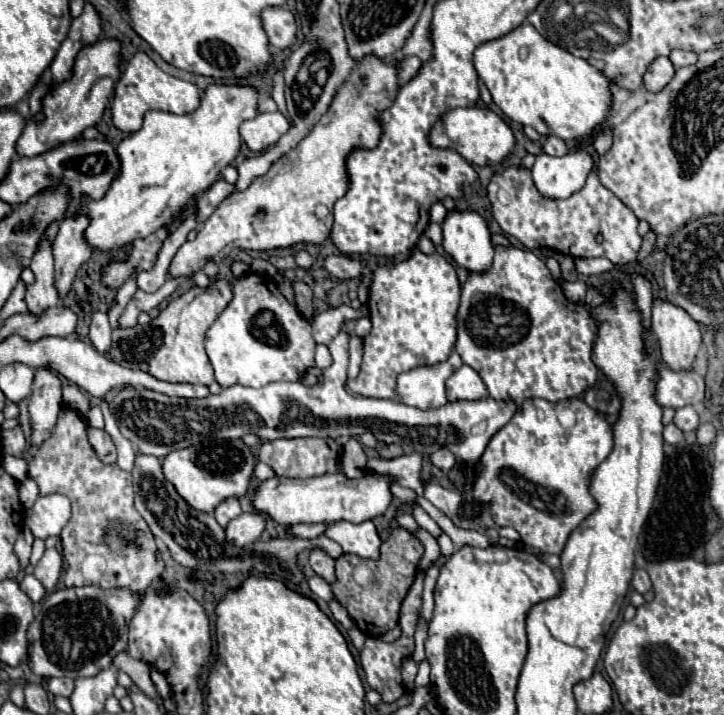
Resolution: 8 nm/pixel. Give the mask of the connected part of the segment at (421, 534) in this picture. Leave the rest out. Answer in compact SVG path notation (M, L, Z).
M417 530L415 536L417 536L417 538L423 542L423 546L425 546L425 554L423 554L423 558L421 558L419 568L421 568L423 572L427 572L429 566L431 566L435 560L439 560L439 556L441 556L439 544L437 544L437 540L435 540L427 530Z

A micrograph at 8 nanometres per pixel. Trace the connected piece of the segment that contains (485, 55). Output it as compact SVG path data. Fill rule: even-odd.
M529 22L521 24L519 28L511 30L509 34L485 42L475 50L475 70L479 78L489 88L493 102L501 108L505 116L509 116L513 122L533 126L541 136L559 136L561 140L581 140L589 138L599 124L605 122L613 96L611 96L611 80L607 76L593 68L587 60L577 58L569 54L567 50L547 42Z

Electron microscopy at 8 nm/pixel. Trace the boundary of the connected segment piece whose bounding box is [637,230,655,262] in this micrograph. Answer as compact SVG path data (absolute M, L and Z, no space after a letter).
M649 230L645 236L643 236L643 244L641 244L641 250L637 254L637 262L641 262L643 258L647 258L655 248L655 234Z

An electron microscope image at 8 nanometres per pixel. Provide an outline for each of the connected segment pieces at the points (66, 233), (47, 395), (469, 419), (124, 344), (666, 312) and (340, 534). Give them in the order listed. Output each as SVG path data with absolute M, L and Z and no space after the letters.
M67 216L61 222L59 234L53 242L53 256L55 256L55 288L59 292L59 298L63 300L67 292L71 290L71 284L75 280L77 270L83 262L91 256L91 246L85 242L83 232L87 228L89 220L87 216Z
M39 368L35 372L33 394L29 400L29 414L31 414L31 444L39 446L49 436L57 422L57 416L63 408L61 402L61 382L55 372L47 368Z
M339 332L331 344L333 366L321 370L325 378L321 384L303 386L301 382L273 382L261 388L231 386L217 396L201 400L171 398L167 394L145 388L123 388L109 408L119 424L121 434L135 444L141 454L165 458L173 450L199 444L203 438L241 438L249 432L261 440L277 438L349 438L361 436L365 430L385 444L401 444L405 450L431 454L439 448L451 450L459 460L475 466L481 460L489 440L515 414L513 402L497 402L483 398L477 402L451 402L435 410L419 410L397 400L359 398L345 392L347 362L349 362L349 334Z
M217 280L209 288L193 286L173 302L147 326L117 328L113 330L113 346L109 356L127 368L149 372L163 382L187 382L209 386L213 382L213 366L205 354L205 332L217 320L217 316L231 302L231 286L225 280Z
M661 300L653 302L653 334L659 342L663 362L673 372L693 368L693 360L703 346L703 334L701 334L701 328L697 326L697 322L683 308L673 306L671 302L661 302Z
M337 522L327 528L325 536L339 542L343 552L357 554L361 558L371 558L371 560L373 558L377 560L377 556L379 556L381 538L379 538L373 522L361 522L361 524Z

